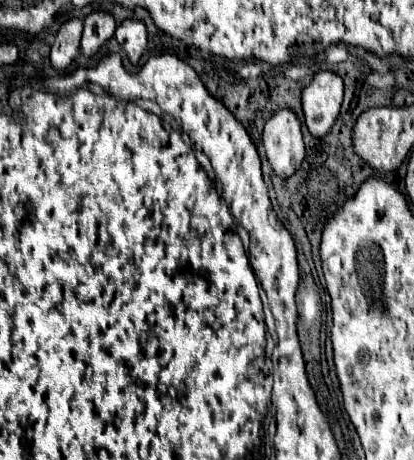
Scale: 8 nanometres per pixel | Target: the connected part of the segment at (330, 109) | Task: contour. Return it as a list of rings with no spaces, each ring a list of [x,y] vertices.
[[[317,73],[311,85],[303,91],[303,113],[307,129],[313,137],[325,137],[341,111],[343,103],[343,79],[335,73]]]

